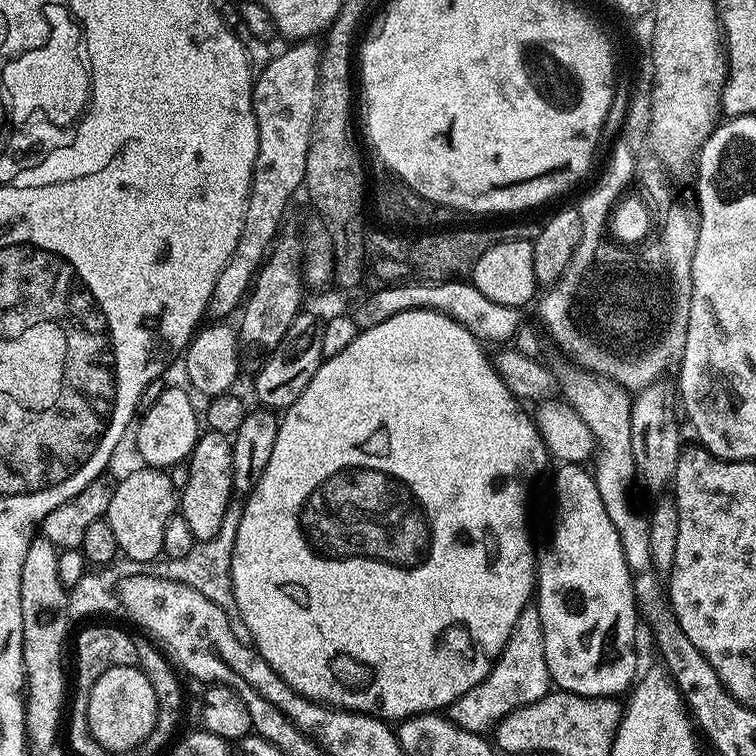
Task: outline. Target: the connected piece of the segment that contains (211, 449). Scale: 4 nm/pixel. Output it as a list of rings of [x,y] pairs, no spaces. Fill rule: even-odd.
[[[211,430],[205,431],[193,447],[191,455],[186,460],[189,470],[189,478],[186,486],[178,492],[178,515],[186,518],[196,541],[214,538],[222,527],[222,518],[226,514],[226,506],[234,499],[232,487],[232,441],[227,435]]]

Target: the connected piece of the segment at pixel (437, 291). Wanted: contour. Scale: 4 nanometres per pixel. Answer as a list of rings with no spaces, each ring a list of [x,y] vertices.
[[[467,279],[451,280],[445,284],[389,284],[377,289],[354,309],[356,324],[362,330],[378,326],[386,322],[386,318],[394,318],[394,314],[425,308],[454,318],[454,322],[470,330],[470,334],[474,334],[474,338],[485,345],[504,346],[515,337],[522,323],[521,309],[490,302],[490,298],[486,298],[486,294],[482,294],[482,290],[478,290]]]

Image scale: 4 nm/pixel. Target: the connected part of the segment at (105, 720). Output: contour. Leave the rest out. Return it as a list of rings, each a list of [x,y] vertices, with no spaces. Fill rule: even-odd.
[[[139,666],[105,667],[90,691],[89,726],[92,736],[113,754],[127,754],[136,748],[154,730],[156,695],[150,678]]]

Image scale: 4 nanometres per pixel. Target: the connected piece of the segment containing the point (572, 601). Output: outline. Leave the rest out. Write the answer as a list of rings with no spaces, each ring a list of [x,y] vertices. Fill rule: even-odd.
[[[560,464],[556,477],[552,480],[552,492],[556,495],[556,521],[552,524],[552,541],[548,544],[548,553],[538,560],[538,591],[534,600],[540,609],[542,618],[542,634],[546,650],[546,666],[551,683],[559,691],[573,692],[579,696],[611,696],[619,697],[619,692],[627,693],[637,679],[636,672],[636,624],[638,628],[638,613],[636,599],[632,589],[632,571],[626,566],[626,558],[622,554],[622,542],[618,542],[618,530],[614,530],[614,522],[610,522],[610,514],[606,514],[606,506],[602,506],[602,498],[598,494],[595,475],[587,472],[587,467],[578,464]]]

